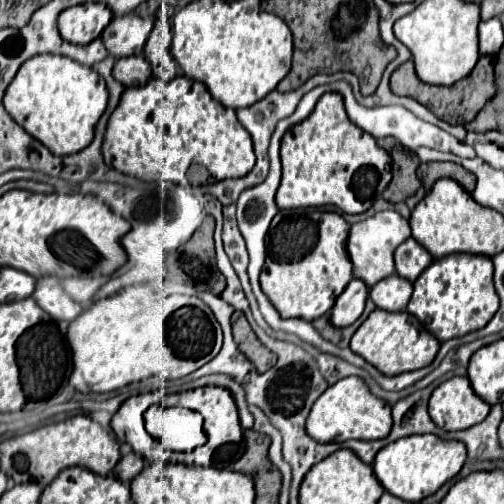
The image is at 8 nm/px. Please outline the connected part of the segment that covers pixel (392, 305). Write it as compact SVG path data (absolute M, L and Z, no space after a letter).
M392 274L370 288L370 298L374 300L374 304L390 312L406 310L410 296L412 296L412 282L398 274Z

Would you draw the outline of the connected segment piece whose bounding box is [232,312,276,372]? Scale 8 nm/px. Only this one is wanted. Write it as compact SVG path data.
M234 312L232 314L232 332L238 348L248 356L248 360L254 362L258 372L266 372L276 364L276 354L270 352L254 334L250 328L244 312Z

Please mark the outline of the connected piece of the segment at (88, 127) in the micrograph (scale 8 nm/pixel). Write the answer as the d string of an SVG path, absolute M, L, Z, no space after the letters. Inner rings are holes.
M38 54L26 60L4 94L4 106L8 114L14 116L14 120L30 136L36 136L36 140L40 140L56 156L76 154L78 150L84 150L92 142L94 128L100 116L104 114L106 104L108 104L108 88L106 88L104 78L90 66L84 66L62 54Z

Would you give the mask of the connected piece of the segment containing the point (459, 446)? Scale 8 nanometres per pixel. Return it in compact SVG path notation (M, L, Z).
M416 434L400 438L384 446L374 460L374 474L386 492L406 500L420 502L426 496L434 494L444 482L452 480L466 462L466 446L456 440L442 440L436 434Z

